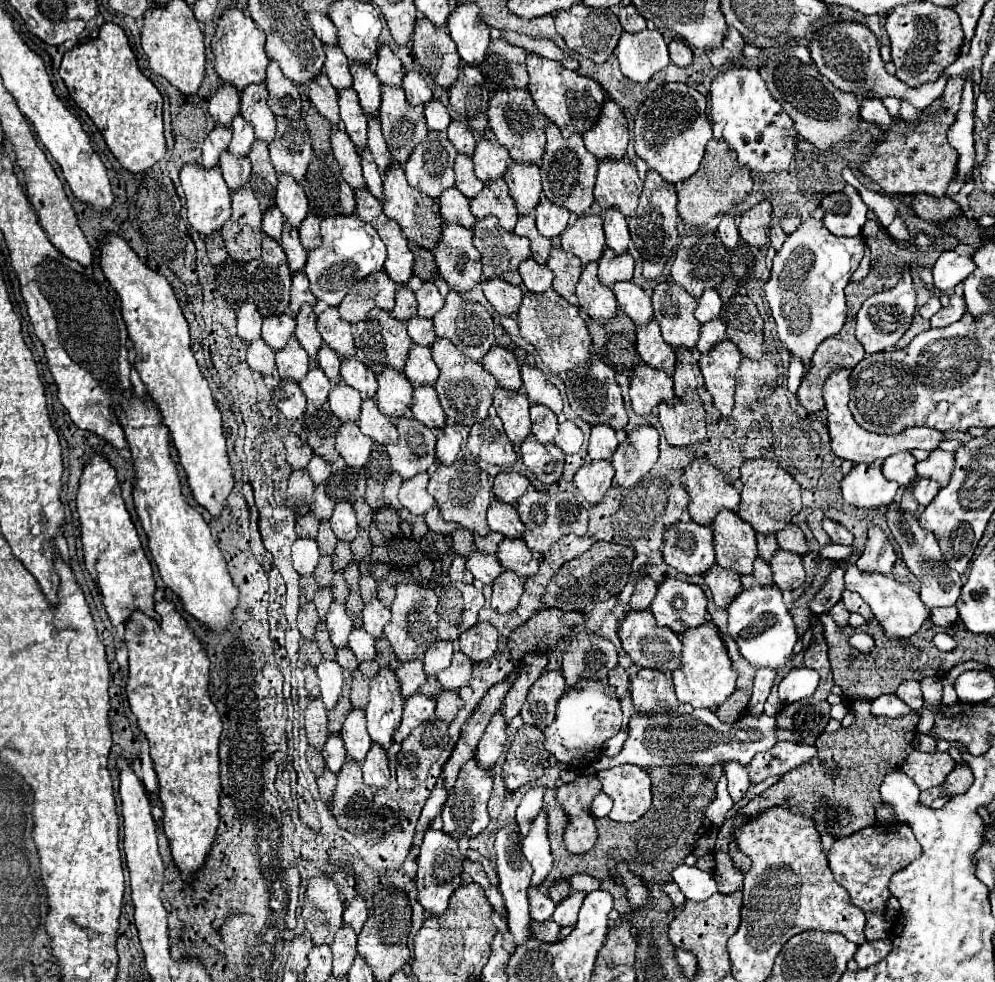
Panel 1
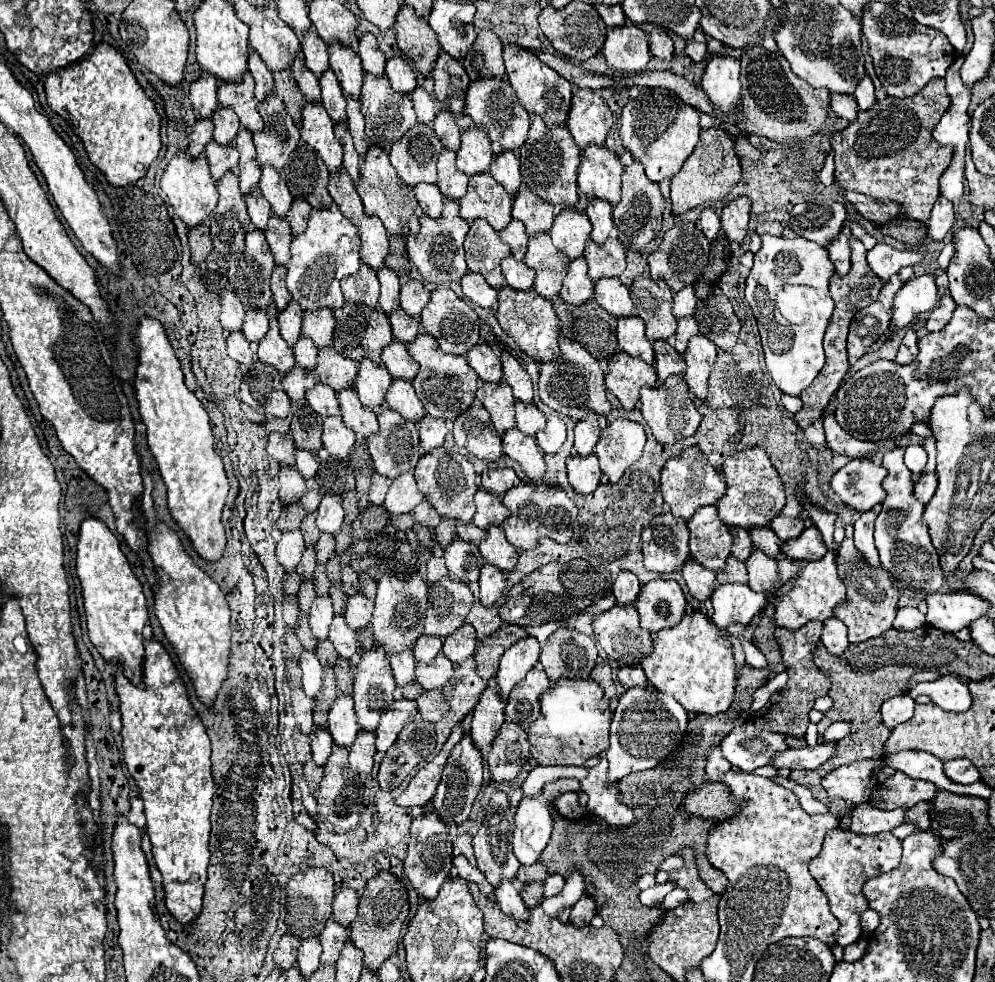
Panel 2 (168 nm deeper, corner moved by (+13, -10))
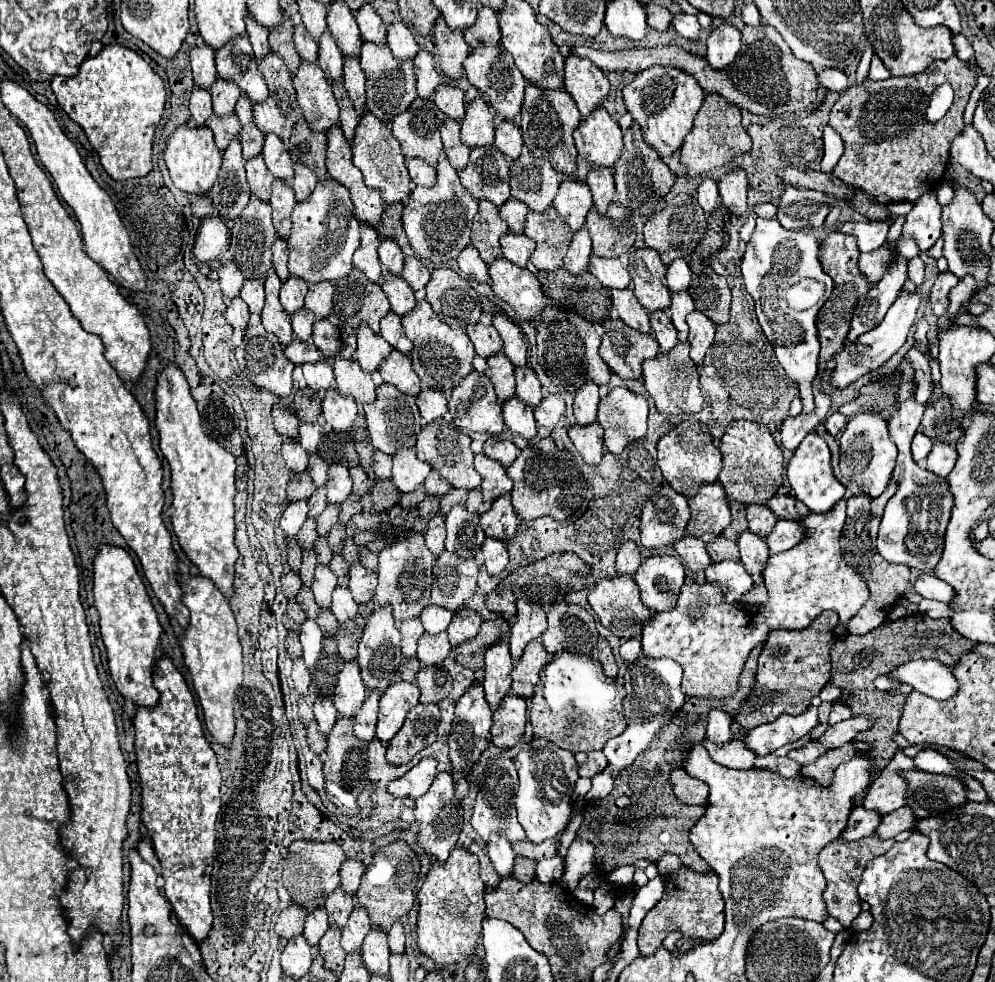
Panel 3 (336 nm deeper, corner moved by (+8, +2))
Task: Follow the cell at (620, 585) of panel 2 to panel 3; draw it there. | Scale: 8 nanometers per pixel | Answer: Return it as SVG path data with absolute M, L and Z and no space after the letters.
M627 540L621 544L621 548L617 550L617 574L629 574L633 576L641 564L643 556L637 548L637 544L633 540Z

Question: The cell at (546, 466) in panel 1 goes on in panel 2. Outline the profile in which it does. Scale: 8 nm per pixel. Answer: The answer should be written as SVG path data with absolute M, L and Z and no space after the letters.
M514 428L502 436L502 448L510 460L522 466L524 474L532 482L542 482L546 474L546 464L544 464L544 454L536 444L536 438L524 436L522 432L518 432L518 428Z

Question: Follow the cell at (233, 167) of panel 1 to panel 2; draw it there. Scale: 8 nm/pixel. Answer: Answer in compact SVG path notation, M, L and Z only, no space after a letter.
M214 140L206 146L206 158L208 158L208 164L210 164L210 172L212 172L212 178L218 182L226 172L232 172L236 170L236 164L238 164L238 150L236 146L220 146L216 144Z

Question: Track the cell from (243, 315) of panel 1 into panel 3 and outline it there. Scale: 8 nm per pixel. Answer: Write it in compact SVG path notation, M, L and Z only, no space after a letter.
M225 262L217 272L219 272L219 284L223 290L223 296L227 300L239 296L239 290L245 282L245 276L239 272L239 268L233 262Z

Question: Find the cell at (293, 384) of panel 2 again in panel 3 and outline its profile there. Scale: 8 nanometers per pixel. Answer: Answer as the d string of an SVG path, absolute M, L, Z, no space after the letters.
M291 340L291 344L285 346L285 356L295 364L295 366L301 366L305 362L317 362L321 358L321 352L315 348L313 340Z

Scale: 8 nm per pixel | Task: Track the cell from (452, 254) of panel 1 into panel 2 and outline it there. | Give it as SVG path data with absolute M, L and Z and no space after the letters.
M444 200L444 212L438 220L432 220L430 216L420 216L420 232L418 236L406 238L406 250L410 262L420 270L426 282L448 286L452 282L462 280L462 276L468 272L464 262L464 248L462 248L466 232L468 232L468 222L464 222L458 216L458 202L454 200Z

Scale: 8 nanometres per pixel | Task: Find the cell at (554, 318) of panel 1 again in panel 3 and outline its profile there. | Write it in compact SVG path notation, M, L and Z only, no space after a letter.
M495 258L489 264L489 276L493 282L493 292L505 300L519 318L535 320L543 312L543 290L539 280L507 258Z

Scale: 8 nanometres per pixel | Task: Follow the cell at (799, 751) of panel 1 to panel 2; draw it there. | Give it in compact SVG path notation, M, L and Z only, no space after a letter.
M834 742L816 744L814 748L798 748L798 750L784 750L778 756L770 758L770 766L774 768L806 768L814 770L824 764L830 756L834 756Z

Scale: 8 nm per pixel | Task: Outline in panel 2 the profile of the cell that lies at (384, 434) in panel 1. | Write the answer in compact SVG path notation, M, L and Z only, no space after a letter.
M346 388L346 390L338 392L338 402L340 402L344 424L348 428L352 428L356 434L366 436L366 438L372 436L372 434L378 434L376 414L372 410L366 410L360 404L354 388Z

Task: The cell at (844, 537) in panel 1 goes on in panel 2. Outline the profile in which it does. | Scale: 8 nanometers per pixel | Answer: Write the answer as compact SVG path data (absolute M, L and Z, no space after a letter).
M808 526L798 538L782 544L782 552L794 560L820 560L828 548L814 526Z

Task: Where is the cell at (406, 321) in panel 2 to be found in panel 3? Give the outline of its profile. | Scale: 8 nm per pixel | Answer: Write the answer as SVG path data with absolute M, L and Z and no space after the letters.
M385 272L381 288L383 288L383 292L387 294L387 298L391 302L391 310L393 312L403 316L405 312L413 310L413 306L415 306L413 290L401 276L391 276L389 272Z

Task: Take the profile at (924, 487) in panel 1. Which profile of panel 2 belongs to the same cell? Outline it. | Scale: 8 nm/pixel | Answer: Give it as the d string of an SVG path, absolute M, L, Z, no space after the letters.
M934 472L922 476L920 482L914 486L914 498L920 500L922 504L928 504L930 498L934 496L934 492L936 492L936 484L938 482L936 482L936 474Z

